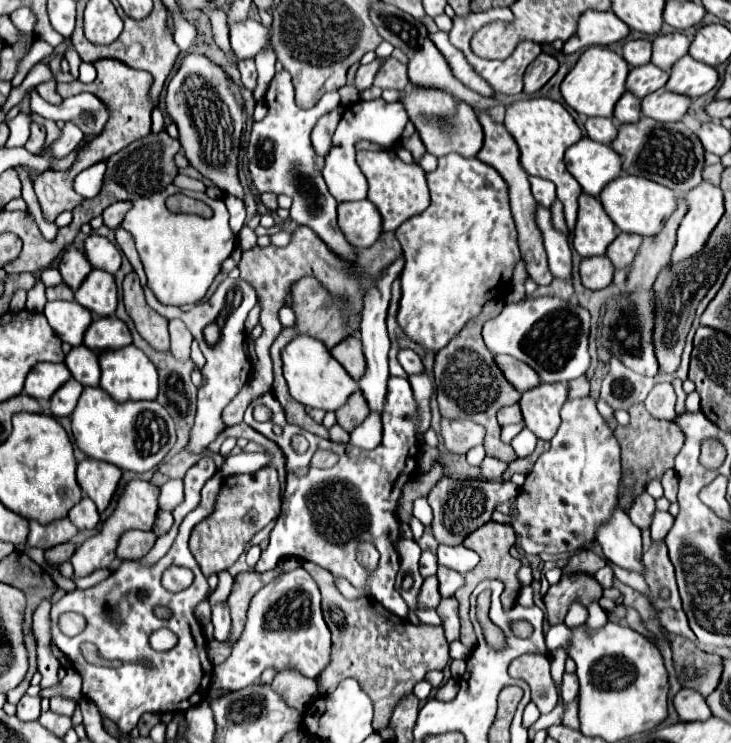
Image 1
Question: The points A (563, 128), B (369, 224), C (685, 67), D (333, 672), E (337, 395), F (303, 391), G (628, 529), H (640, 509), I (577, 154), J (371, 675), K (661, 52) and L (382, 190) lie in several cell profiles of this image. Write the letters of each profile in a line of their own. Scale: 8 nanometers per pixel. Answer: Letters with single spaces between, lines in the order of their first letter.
A
B
C
D J
E F
G
H
I
K
L

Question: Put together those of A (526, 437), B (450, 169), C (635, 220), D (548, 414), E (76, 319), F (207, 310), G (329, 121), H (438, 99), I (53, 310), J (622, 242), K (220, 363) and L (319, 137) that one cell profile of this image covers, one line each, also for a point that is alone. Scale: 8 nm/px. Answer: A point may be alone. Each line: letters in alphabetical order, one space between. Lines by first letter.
A
B
C
D
E I
F K
G L
H
J

